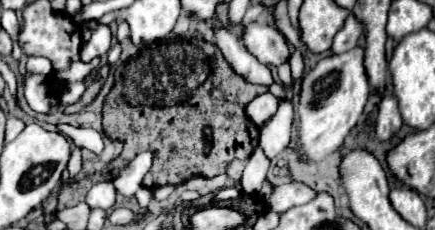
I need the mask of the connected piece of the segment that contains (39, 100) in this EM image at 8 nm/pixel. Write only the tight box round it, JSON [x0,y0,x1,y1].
[24,75,50,113]

